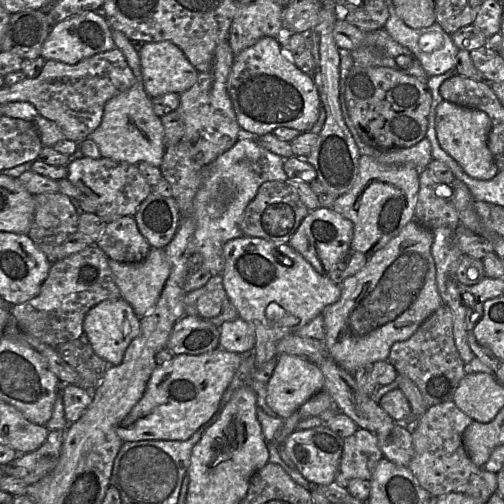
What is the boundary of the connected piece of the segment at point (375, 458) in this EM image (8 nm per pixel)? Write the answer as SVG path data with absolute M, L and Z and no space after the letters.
M357 426L357 431L343 439L344 447L335 482L347 488L350 480L370 480L377 463L384 457L377 436Z

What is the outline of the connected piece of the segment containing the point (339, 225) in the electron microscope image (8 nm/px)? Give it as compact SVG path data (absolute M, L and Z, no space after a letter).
M319 207L303 219L288 244L300 253L321 275L327 276L351 249L353 223L331 208Z

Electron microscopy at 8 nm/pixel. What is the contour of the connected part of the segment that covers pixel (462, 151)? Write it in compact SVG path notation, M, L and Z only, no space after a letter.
M443 100L436 108L435 128L441 148L471 177L490 180L500 171L488 146L492 122L486 112Z

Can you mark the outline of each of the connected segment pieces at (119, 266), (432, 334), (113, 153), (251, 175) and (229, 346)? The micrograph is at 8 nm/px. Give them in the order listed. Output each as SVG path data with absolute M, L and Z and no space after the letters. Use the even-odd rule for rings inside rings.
M152 249L148 256L138 263L119 263L109 259L109 266L121 292L121 298L132 306L139 318L147 315L155 307L171 270L164 249Z
M440 306L409 339L394 343L388 361L399 375L408 377L417 385L427 407L453 401L454 393L466 372L465 363L455 344L453 314L449 306Z
M112 30L112 38L117 47L126 58L131 68L135 83L128 90L111 98L104 106L100 125L88 136L98 146L101 157L110 158L118 162L133 165L145 162L151 166L160 167L166 151L164 127L161 117L153 110L152 98L145 91L142 82L142 71L138 46L129 40L122 32Z
M242 131L235 145L220 155L214 162L202 167L202 185L192 204L192 218L195 222L195 253L203 258L212 276L222 275L225 261L224 245L244 236L240 223L247 205L256 196L259 187L266 181L285 182L288 177L283 169L284 158L263 148ZM224 195L228 195L224 198Z
M240 317L223 323L219 329L219 348L237 354L243 354L254 349L256 342L254 329Z

